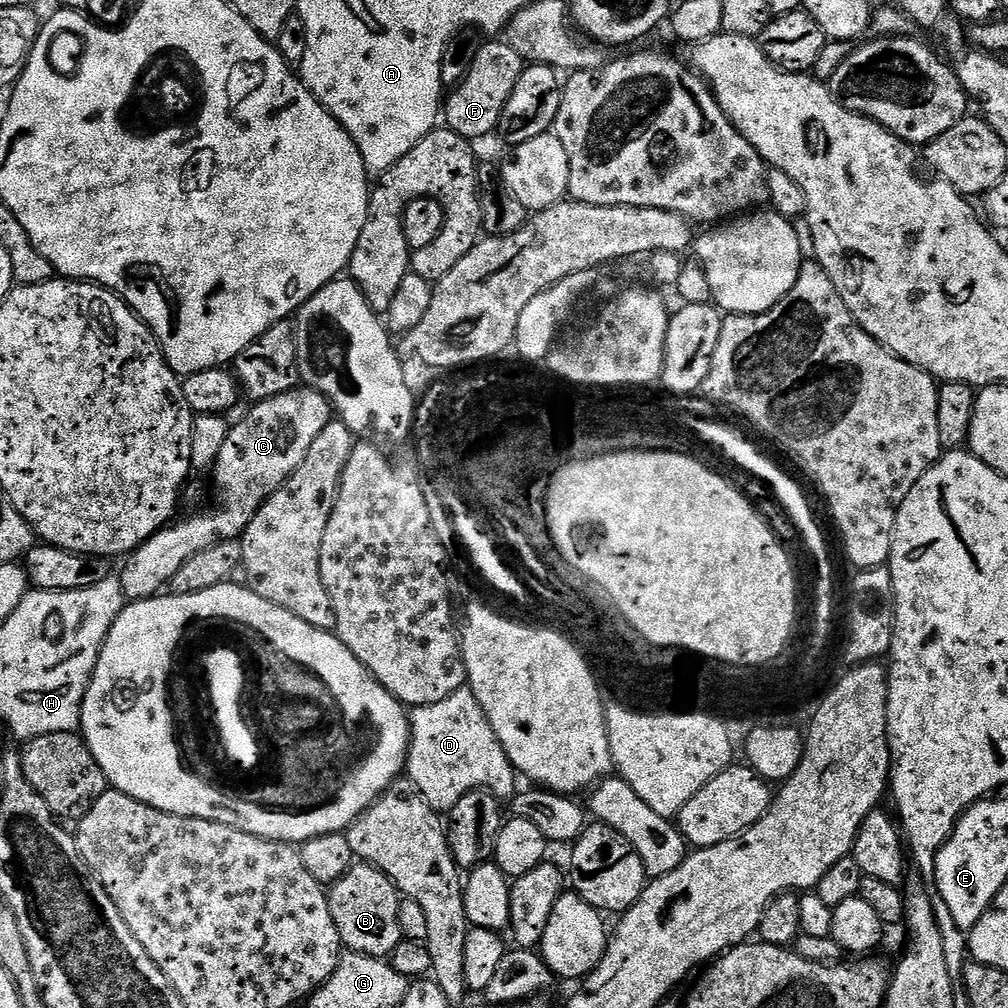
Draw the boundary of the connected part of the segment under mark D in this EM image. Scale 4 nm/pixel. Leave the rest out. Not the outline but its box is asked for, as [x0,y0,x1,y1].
[406,688,518,814]

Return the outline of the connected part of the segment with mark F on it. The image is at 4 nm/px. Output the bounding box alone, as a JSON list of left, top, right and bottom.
[442,42,526,142]

